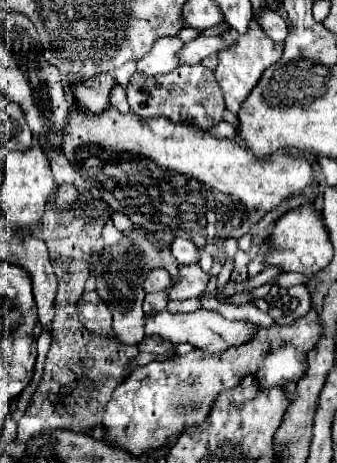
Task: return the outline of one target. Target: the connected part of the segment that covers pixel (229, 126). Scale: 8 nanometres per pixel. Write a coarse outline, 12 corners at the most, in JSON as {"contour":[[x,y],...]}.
{"contour":[[218,123],[212,127],[216,137],[238,139],[236,123]]}

